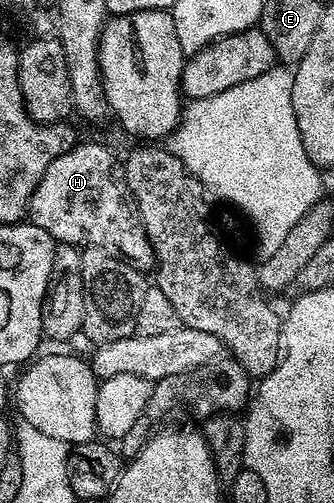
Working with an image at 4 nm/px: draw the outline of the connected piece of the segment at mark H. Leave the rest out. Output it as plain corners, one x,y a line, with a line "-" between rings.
78,142
71,150
59,154
39,178
35,194
29,199
28,223
47,230
57,244
71,244
78,250
96,250
114,256
145,274
154,267
153,247
147,238
129,187
125,184
122,165
109,148
101,144

